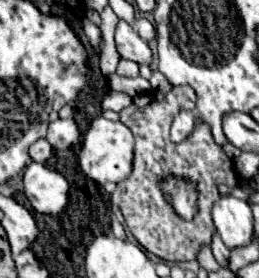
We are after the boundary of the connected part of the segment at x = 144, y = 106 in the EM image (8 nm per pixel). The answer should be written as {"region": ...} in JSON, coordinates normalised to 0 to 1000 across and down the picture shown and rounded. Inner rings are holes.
{"region":[[[672,309],[656,331],[587,324],[571,338],[510,353],[510,374],[463,403],[463,439],[486,446],[525,504],[517,525],[517,590],[510,619],[486,647],[448,662],[432,691],[432,719],[463,741],[471,777],[517,842],[517,856],[587,914],[641,942],[703,942],[749,935],[757,906],[780,878],[811,878],[826,842],[819,806],[819,734],[849,712],[842,669],[873,662],[903,676],[919,662],[919,633],[903,619],[896,576],[865,554],[857,525],[842,525],[819,496],[819,475],[795,446],[772,446],[734,496],[695,518],[656,504],[656,446],[695,396],[749,388],[757,338],[734,309]],[[641,633],[680,633],[718,655],[757,662],[764,683],[764,763],[741,791],[695,784],[656,741],[641,698],[618,683],[618,647]]]}

